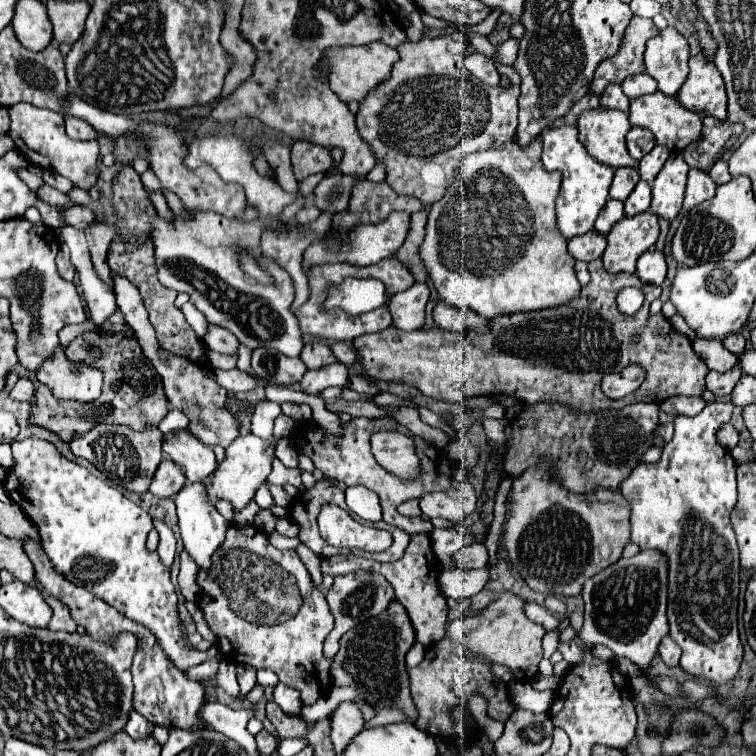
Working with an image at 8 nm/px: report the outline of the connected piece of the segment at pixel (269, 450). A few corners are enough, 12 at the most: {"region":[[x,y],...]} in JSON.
{"region":[[238,437],[212,473],[210,501],[240,511],[272,471],[278,437]]}

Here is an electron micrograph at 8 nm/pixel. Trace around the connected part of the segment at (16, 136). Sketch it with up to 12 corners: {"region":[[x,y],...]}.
{"region":[[10,107],[8,135],[34,165],[90,189],[100,145],[70,139],[62,113]]}

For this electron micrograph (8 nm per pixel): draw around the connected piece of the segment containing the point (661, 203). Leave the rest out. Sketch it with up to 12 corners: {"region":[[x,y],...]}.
{"region":[[672,153],[652,183],[650,211],[674,221],[688,165]]}

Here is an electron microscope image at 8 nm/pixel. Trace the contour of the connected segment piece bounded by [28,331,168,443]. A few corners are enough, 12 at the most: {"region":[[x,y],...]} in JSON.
{"region":[[82,333],[68,359],[100,351],[102,397],[56,399],[40,385],[28,423],[70,443],[96,423],[134,431],[168,413],[134,333]]}

